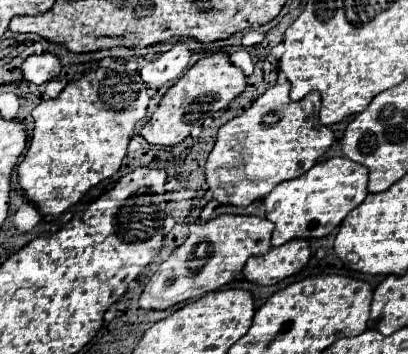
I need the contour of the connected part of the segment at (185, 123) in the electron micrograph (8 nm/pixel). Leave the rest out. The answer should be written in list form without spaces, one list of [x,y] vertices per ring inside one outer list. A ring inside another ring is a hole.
[[[216,52],[202,56],[194,66],[190,66],[184,76],[168,88],[164,98],[160,100],[158,112],[150,118],[150,122],[140,130],[140,136],[148,144],[156,146],[176,146],[184,142],[192,126],[202,126],[204,118],[216,110],[226,110],[228,104],[246,88],[246,78],[240,68],[236,68],[230,60],[228,54]]]

